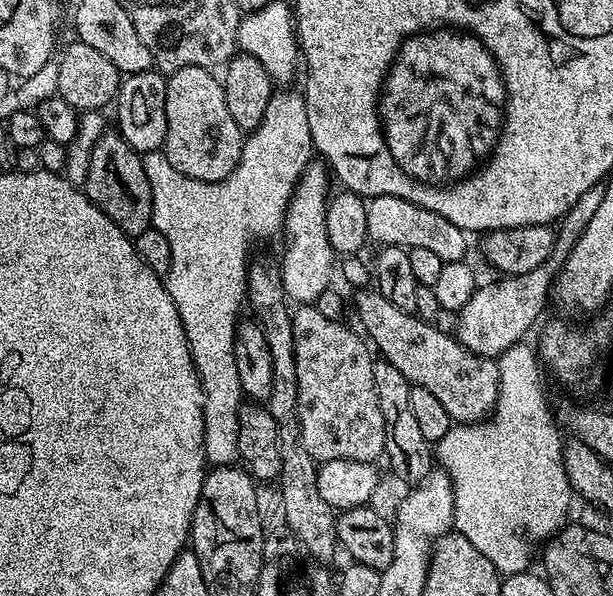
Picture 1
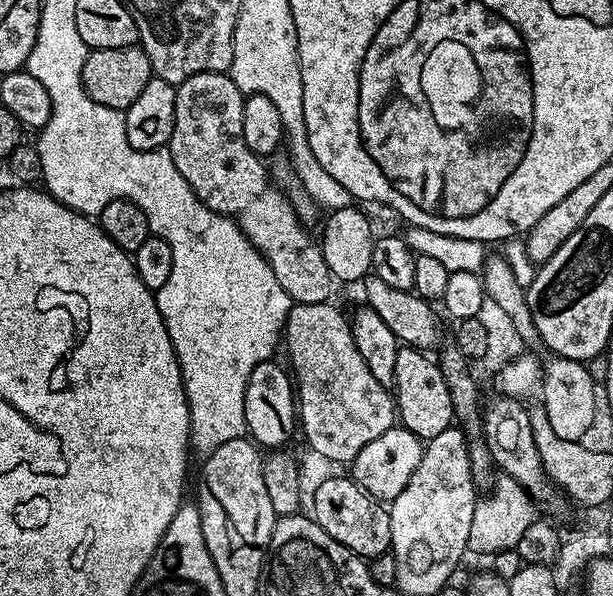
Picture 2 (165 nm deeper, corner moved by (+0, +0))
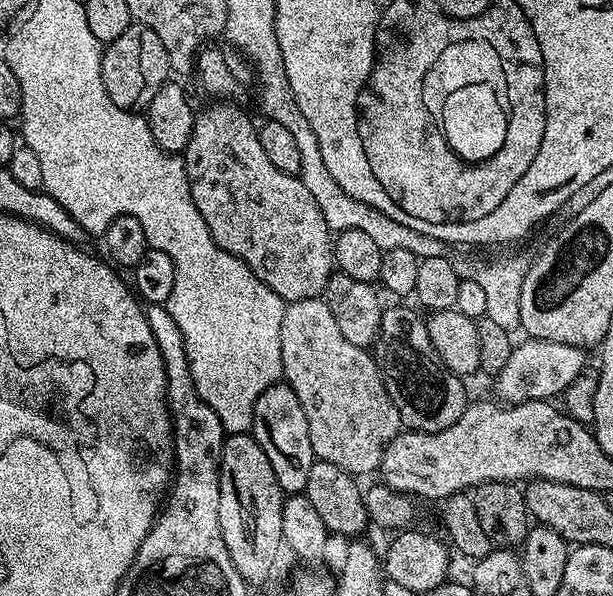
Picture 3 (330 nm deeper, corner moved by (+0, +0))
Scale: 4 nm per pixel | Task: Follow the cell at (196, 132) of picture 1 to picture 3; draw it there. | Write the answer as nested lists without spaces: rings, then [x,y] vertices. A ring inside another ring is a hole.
[[[212,102],[209,108],[196,112],[190,142],[182,153],[194,206],[198,206],[198,214],[202,214],[216,245],[250,266],[252,273],[285,302],[323,297],[326,282],[334,271],[334,236],[328,231],[326,218],[322,218],[322,210],[318,210],[299,176],[282,174],[270,162],[262,151],[257,125],[252,125],[251,118],[232,103],[236,102]]]

